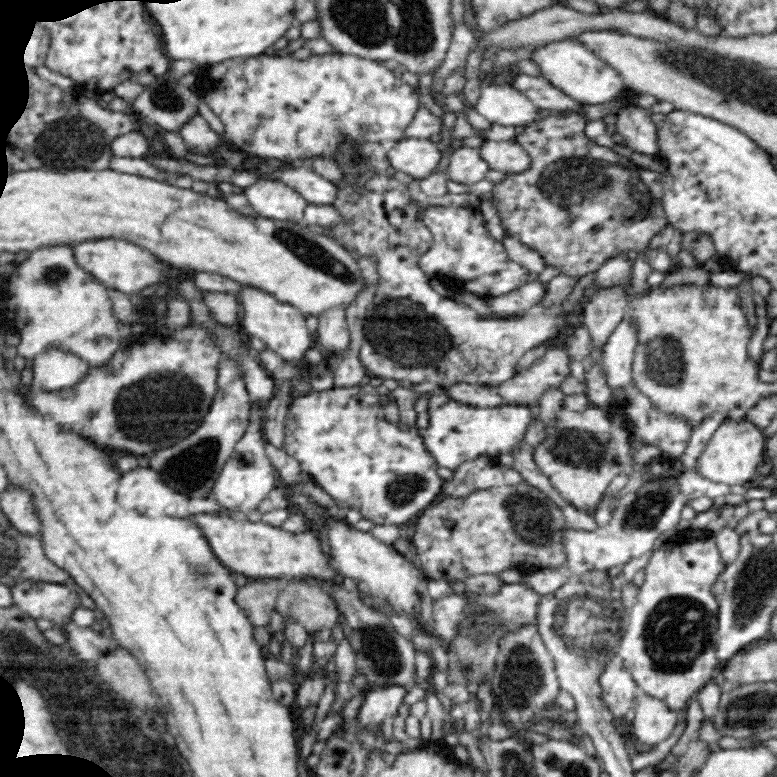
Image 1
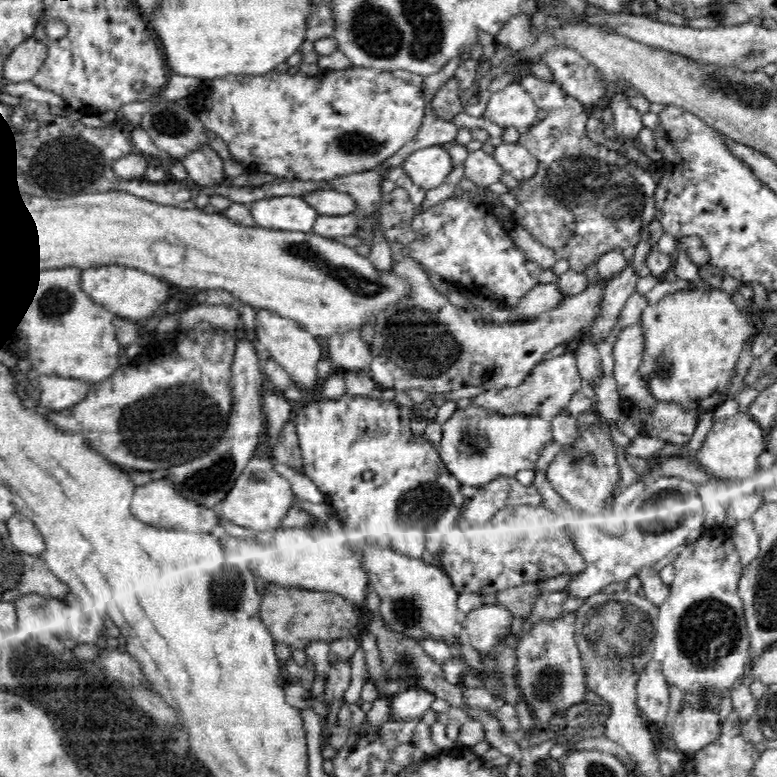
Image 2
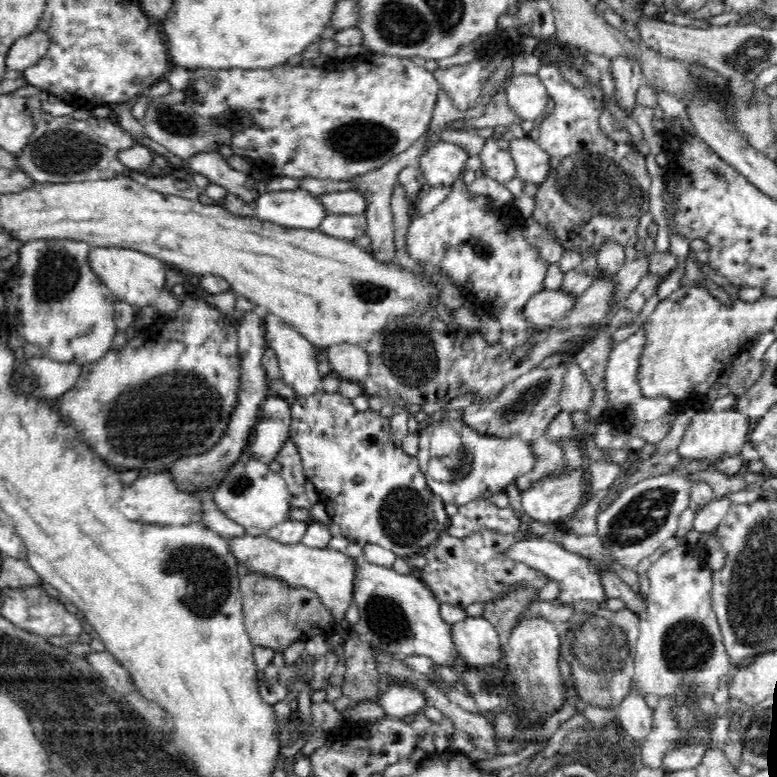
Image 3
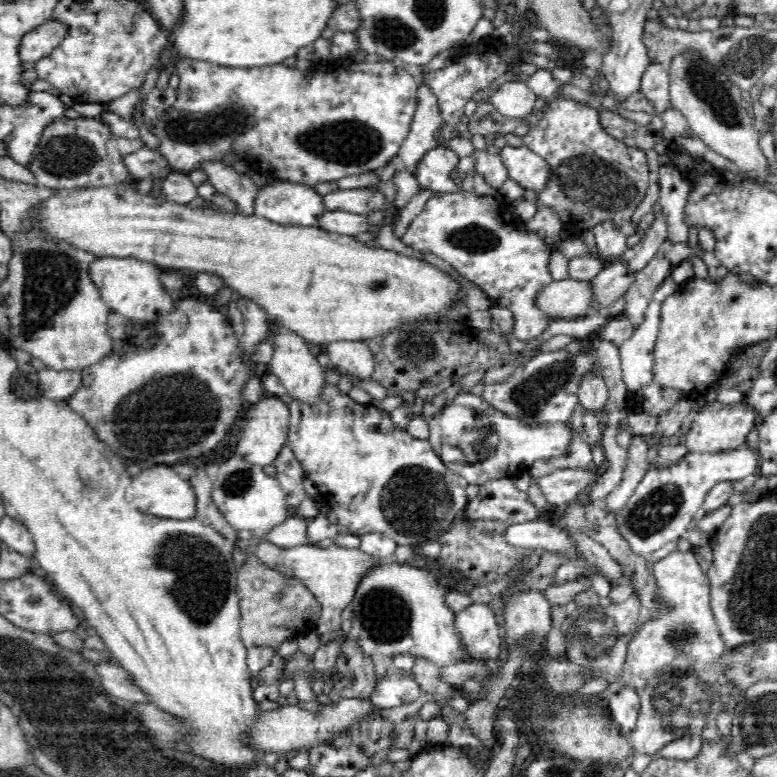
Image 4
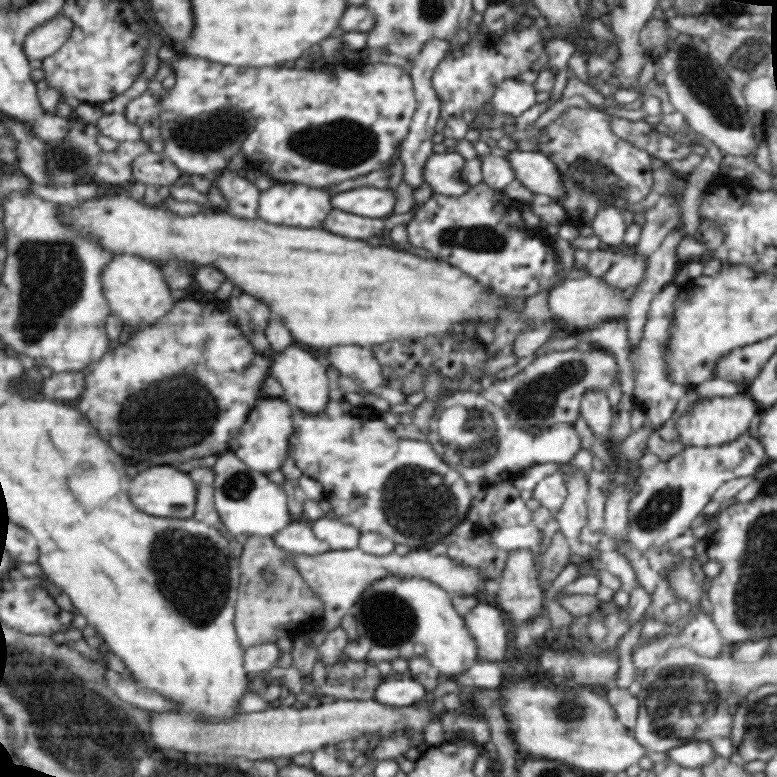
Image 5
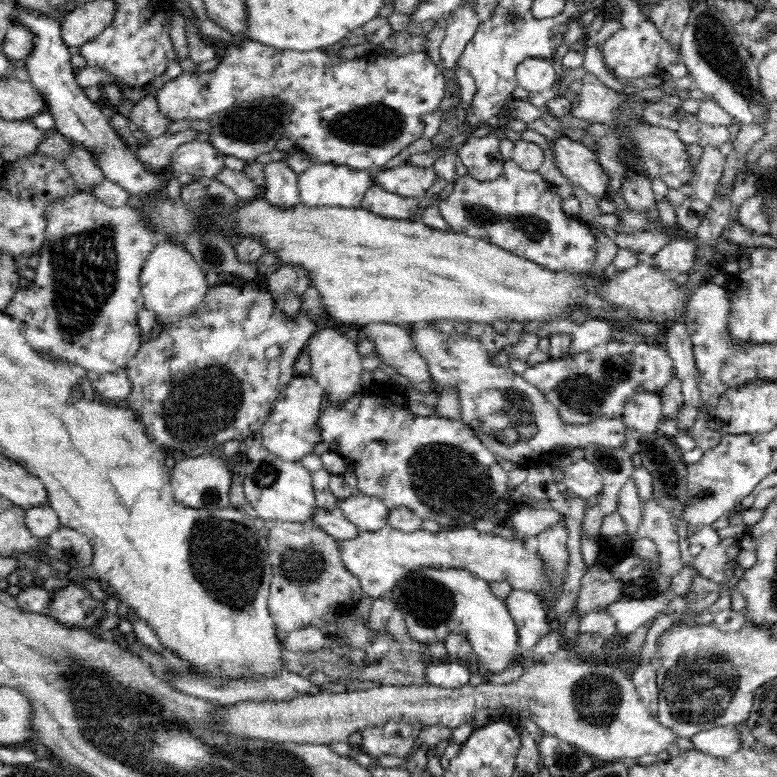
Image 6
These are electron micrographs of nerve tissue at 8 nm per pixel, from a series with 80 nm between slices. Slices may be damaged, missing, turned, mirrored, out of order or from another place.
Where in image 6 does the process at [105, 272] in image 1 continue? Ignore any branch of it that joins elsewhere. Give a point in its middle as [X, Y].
[171, 283]

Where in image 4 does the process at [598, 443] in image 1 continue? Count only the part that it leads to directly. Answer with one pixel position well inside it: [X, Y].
[564, 485]

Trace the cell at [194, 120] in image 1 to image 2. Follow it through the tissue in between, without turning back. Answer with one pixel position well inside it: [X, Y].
[203, 164]

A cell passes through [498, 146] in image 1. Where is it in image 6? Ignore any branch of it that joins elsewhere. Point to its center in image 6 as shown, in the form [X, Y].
[572, 160]

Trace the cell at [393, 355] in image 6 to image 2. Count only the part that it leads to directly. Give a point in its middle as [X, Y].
[347, 351]

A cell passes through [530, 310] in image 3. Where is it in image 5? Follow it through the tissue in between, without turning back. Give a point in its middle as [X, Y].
[583, 302]

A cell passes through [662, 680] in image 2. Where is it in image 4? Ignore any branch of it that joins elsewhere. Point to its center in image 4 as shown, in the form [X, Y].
[625, 706]

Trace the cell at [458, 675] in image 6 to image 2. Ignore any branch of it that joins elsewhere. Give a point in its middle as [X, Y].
[410, 704]

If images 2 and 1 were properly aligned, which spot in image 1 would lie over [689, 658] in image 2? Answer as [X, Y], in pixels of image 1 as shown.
[657, 658]

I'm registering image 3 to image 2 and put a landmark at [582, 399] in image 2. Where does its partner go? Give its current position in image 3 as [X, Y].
[558, 413]

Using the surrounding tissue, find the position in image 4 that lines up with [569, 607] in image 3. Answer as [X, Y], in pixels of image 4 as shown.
[571, 593]

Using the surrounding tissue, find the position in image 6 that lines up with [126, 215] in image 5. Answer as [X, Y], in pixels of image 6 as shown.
[161, 203]

